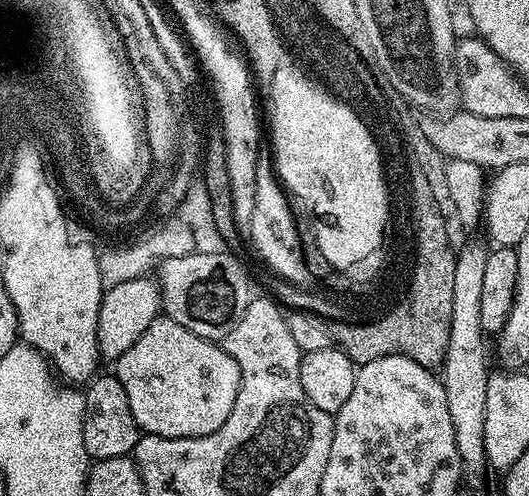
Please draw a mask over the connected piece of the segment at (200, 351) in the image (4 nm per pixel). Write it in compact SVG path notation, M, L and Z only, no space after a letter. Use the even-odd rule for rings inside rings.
M159 317L147 325L147 333L123 353L123 357L115 360L117 380L127 389L127 402L131 405L131 417L135 417L138 428L144 434L158 435L182 439L183 437L203 437L207 433L215 433L227 421L227 413L231 413L231 405L235 405L235 397L239 393L239 365L225 351L220 342L204 339L191 329L183 329L179 321L168 317Z

